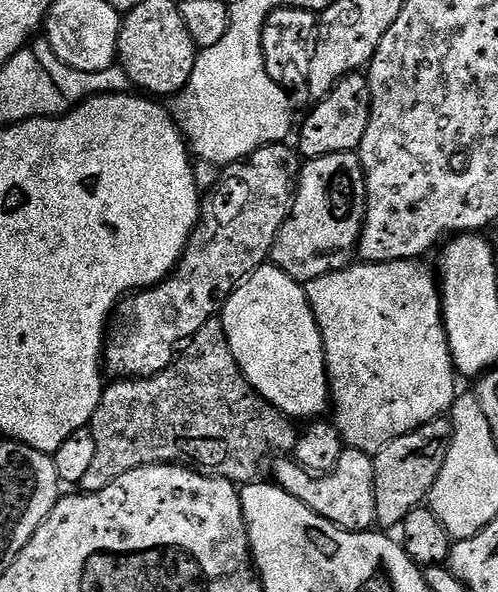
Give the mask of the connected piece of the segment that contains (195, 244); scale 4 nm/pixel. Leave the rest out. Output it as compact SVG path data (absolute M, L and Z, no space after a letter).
M279 143L276 145L265 145L262 149L251 155L245 163L239 164L233 170L234 177L226 177L210 194L205 194L204 200L200 205L200 212L198 214L198 223L195 225L192 235L186 244L186 252L183 253L178 265L174 268L174 272L166 278L165 281L160 281L156 285L150 286L135 292L133 295L127 296L125 299L119 301L118 308L112 314L112 320L108 325L108 332L104 342L104 369L107 374L111 373L111 378L114 379L141 379L144 377L153 377L155 373L163 373L170 364L174 362L176 354L179 352L180 346L189 341L190 338L196 335L196 331L200 331L200 327L204 327L204 323L215 320L221 314L222 306L234 293L236 283L241 283L260 266L267 264L268 258L273 254L274 246L279 244L280 234L283 225L286 224L286 218L290 216L290 207L294 199L294 190L298 184L298 174L302 172L304 164L303 158L298 158L298 153L294 149L289 149L289 144Z

